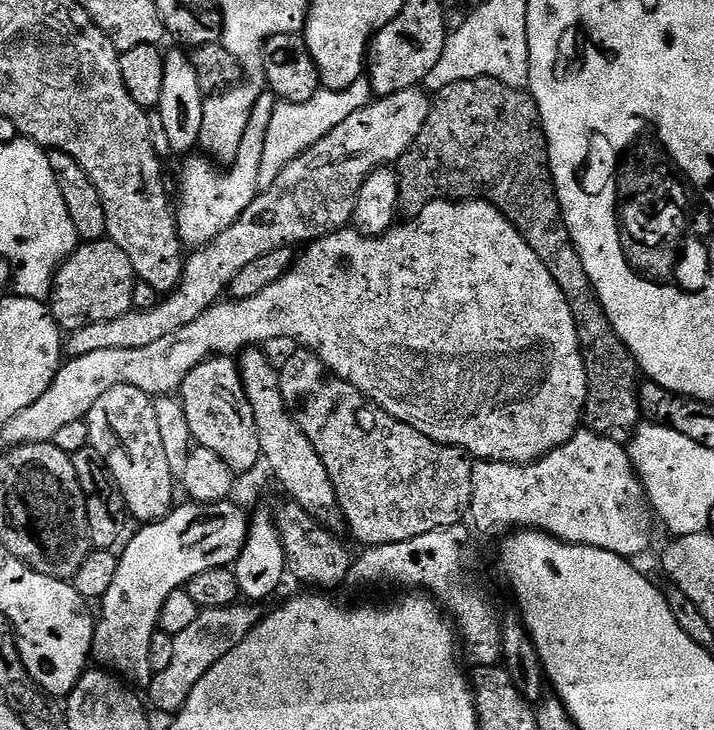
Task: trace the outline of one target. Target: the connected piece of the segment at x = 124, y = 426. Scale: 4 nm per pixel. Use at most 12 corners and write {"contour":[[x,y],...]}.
{"contour":[[106,390],[88,411],[133,521],[174,507],[153,397]]}

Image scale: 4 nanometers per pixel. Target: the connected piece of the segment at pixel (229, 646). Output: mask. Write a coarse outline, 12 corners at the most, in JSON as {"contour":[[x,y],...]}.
{"contour":[[252,602],[205,608],[153,675],[151,705],[179,712],[260,625]]}

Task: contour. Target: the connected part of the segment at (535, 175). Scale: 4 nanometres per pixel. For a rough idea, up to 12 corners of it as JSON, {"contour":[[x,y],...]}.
{"contour":[[439,89],[395,165],[397,213],[487,200],[566,294],[583,423],[640,427],[636,359],[564,225],[532,93]]}

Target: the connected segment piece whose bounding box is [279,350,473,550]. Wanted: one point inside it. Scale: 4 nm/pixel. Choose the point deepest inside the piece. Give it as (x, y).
(393, 483)

